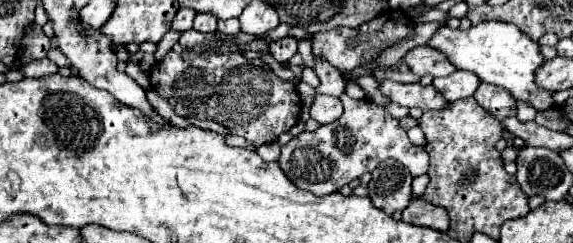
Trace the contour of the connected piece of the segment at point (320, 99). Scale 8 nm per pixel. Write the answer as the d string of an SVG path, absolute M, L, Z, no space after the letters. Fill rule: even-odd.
M315 94L315 100L309 112L311 112L311 118L315 118L319 124L329 124L343 114L343 104L339 98Z

